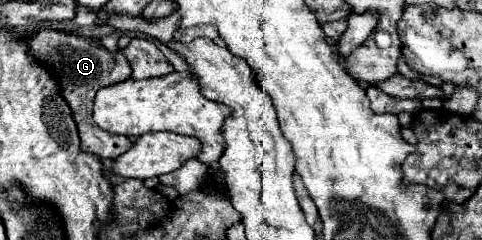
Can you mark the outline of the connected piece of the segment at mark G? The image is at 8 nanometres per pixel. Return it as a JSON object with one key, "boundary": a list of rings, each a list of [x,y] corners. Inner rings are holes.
{"boundary":[[[43,29],[33,37],[29,35],[27,45],[29,45],[31,57],[39,59],[41,63],[45,63],[47,67],[51,67],[57,73],[57,79],[61,81],[61,91],[63,91],[65,99],[69,101],[73,115],[75,115],[75,121],[77,121],[77,129],[79,129],[79,137],[81,137],[81,149],[95,153],[99,157],[109,157],[109,159],[115,159],[115,157],[123,155],[125,151],[129,151],[133,145],[129,137],[105,133],[93,121],[95,93],[101,87],[125,81],[131,75],[129,63],[125,61],[123,53],[117,51],[113,55],[103,45],[91,45],[87,37],[79,37],[79,35],[71,35],[71,33],[63,33],[63,31],[55,31],[55,29]]]}

